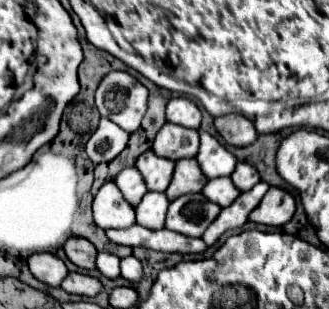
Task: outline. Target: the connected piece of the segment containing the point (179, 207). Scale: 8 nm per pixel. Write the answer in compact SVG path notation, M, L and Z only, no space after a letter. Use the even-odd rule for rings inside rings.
M185 194L169 204L165 226L193 238L201 238L205 228L219 216L221 208L203 194Z

